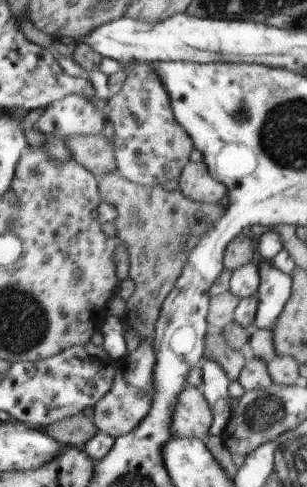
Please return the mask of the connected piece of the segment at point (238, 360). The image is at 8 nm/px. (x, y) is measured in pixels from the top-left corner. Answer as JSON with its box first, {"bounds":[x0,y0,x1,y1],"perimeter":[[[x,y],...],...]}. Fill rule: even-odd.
{"bounds":[205,334,245,381],"perimeter":[[[207,334],[205,336],[206,360],[215,360],[227,374],[230,381],[239,380],[239,375],[245,366],[245,356],[238,350],[233,350],[226,343],[224,335]]]}

